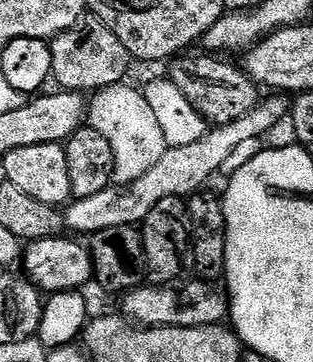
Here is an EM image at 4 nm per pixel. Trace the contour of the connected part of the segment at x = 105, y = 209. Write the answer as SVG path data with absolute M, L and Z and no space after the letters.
M273 93L270 96L266 103L265 100L258 102L257 107L251 109L251 113L239 117L239 121L214 126L206 130L205 135L199 137L199 141L194 141L191 145L169 147L163 153L163 157L159 157L159 161L155 161L155 165L151 165L151 169L147 169L147 173L143 173L143 177L139 177L134 183L111 185L103 189L103 193L95 193L95 197L73 199L67 207L68 230L78 231L78 233L73 232L78 236L92 237L103 229L115 229L119 225L128 227L141 225L144 224L147 213L151 213L151 209L155 209L155 205L159 205L163 197L175 197L176 195L188 197L198 194L204 188L201 186L212 175L218 174L223 161L240 144L252 138L268 136L268 131L281 118L285 119L290 114L291 103L284 94Z

